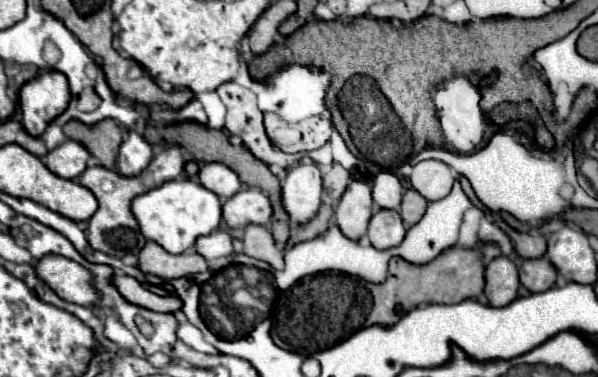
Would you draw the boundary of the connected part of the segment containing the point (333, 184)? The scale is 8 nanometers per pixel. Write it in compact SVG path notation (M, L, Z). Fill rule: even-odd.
M332 164L326 172L324 172L324 190L326 190L326 198L330 198L332 202L340 200L340 196L344 194L346 186L348 186L350 174L340 166L340 164Z

